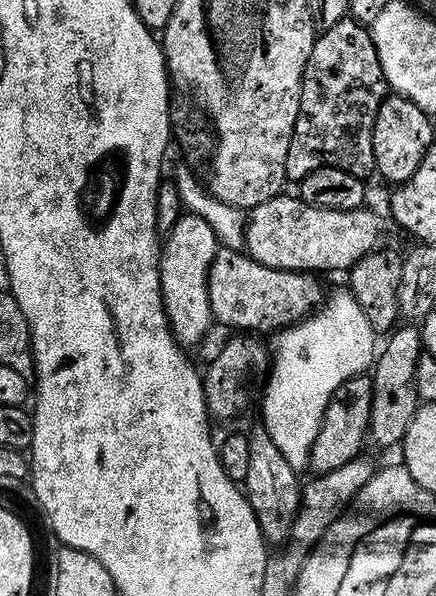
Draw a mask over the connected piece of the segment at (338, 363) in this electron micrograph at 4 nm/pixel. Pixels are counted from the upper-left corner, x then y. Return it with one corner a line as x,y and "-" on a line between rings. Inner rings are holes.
350,294
339,295
326,304
327,315
316,314
292,327
286,327
275,336
275,363
271,371
267,393
263,401
264,430
271,437
286,461
296,472
306,470
310,464
314,438
320,435
327,406
331,399
348,381
372,370
377,359
375,331
372,320
364,317
365,312

